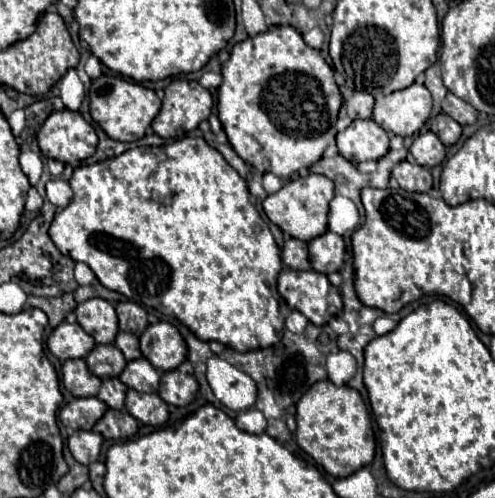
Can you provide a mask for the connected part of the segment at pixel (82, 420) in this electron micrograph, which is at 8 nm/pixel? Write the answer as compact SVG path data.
M95 396L73 398L61 412L59 418L73 430L91 430L95 422L107 412L107 404Z

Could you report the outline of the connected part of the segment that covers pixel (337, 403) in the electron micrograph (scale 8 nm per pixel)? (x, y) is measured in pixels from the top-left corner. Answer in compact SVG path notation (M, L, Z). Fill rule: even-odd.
M331 380L315 382L297 402L295 440L330 476L345 478L367 466L375 454L372 419L361 394L351 386L335 386Z

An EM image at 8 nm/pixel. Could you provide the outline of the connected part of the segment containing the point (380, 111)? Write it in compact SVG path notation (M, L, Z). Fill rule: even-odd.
M411 84L405 90L379 96L375 100L373 120L397 136L413 136L431 114L431 94L423 84Z

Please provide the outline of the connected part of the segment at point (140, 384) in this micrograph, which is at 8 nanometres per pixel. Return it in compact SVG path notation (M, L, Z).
M137 358L131 360L123 374L119 376L119 380L123 384L127 384L129 388L137 390L137 392L157 392L159 388L159 372L151 366L151 362L147 362L145 358Z

